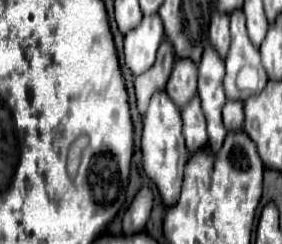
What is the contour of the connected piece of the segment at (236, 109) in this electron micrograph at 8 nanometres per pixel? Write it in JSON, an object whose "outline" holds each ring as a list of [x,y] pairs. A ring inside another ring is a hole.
{"outline":[[[226,102],[224,106],[224,128],[228,132],[242,130],[244,124],[244,106],[242,102]]]}

